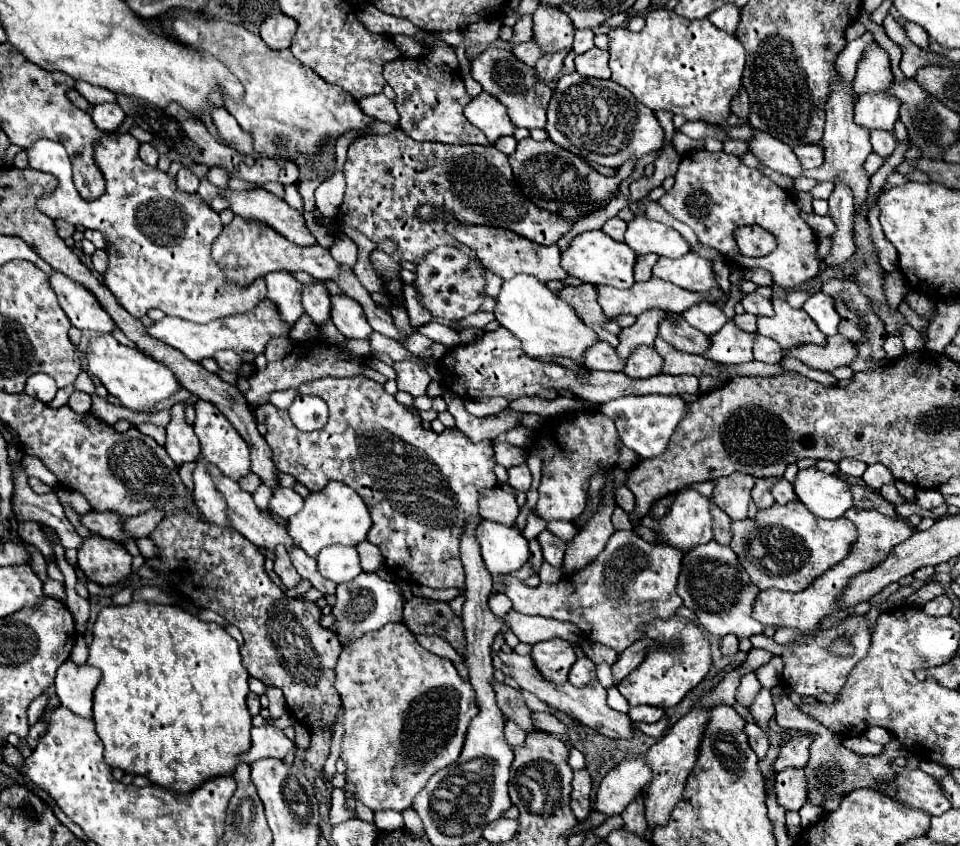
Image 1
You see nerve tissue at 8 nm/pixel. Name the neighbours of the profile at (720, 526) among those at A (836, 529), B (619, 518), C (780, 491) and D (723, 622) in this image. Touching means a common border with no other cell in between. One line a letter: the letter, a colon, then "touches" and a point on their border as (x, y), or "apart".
A: touches (730, 533)
B: apart
C: apart
D: touches (719, 543)

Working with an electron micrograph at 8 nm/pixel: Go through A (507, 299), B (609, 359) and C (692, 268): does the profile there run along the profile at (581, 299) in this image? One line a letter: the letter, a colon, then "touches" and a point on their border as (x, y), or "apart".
A: touches (578, 315)
B: touches (607, 342)
C: apart

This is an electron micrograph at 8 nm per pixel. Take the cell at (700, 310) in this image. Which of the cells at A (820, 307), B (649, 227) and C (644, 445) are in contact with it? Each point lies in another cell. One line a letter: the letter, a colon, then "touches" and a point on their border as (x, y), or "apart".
A: apart
B: apart
C: apart

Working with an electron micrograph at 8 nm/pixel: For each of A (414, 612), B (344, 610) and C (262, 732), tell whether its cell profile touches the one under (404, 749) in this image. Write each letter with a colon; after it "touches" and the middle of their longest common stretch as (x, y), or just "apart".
A: touches (407, 628)
B: touches (372, 630)
C: apart

